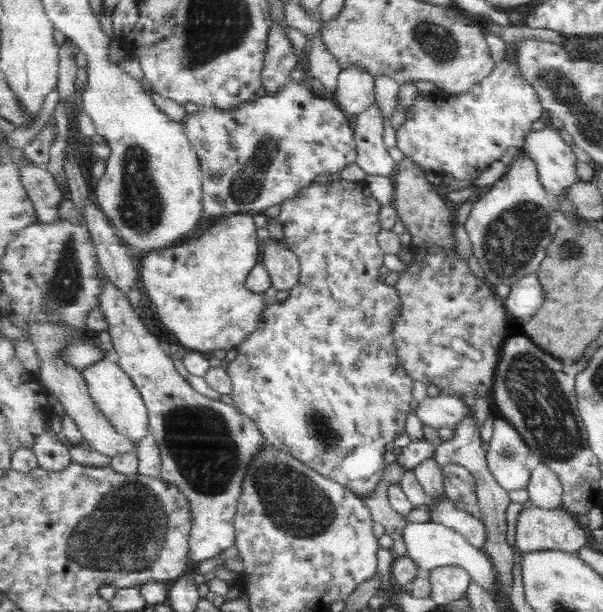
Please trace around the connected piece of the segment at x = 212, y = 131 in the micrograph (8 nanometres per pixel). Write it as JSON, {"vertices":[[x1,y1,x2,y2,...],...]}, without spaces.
{"vertices":[[305,79,292,80,283,90,277,94,265,94,259,99,246,102,237,109,225,110,219,108,211,108,210,106,201,106,197,113,188,114,187,119,182,125,185,127,185,134,192,142,193,149,196,150,197,156,200,158,201,172,204,174,204,213,208,216,227,216,227,215,254,215,261,214,271,206,283,205,287,200,291,200,297,196,297,191,315,184,315,178,321,175,332,176,339,174,343,168,349,164,357,164,359,154,357,151,356,130,349,126,349,122,345,118,345,111,341,109,336,100,325,99,319,95,315,96,307,86]]}

